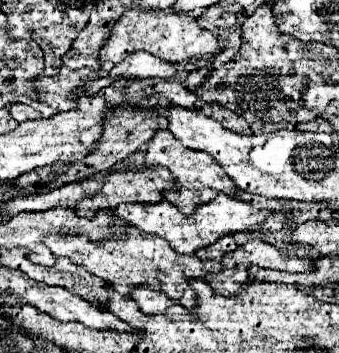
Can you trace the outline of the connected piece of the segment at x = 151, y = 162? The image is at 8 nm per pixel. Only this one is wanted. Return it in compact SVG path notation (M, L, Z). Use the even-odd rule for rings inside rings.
M159 130L149 140L147 150L145 150L145 160L147 160L147 166L163 166L163 162L165 162L165 166L171 170L171 174L179 180L181 190L167 192L165 200L175 204L185 216L191 216L191 212L195 212L197 206L215 200L219 192L223 192L227 196L237 196L237 186L231 182L231 178L225 174L225 170L219 166L219 162L215 158L211 158L205 152L195 152L195 150L179 144L175 140L175 136L171 136L169 130ZM163 144L171 144L171 146L163 146ZM163 156L165 156L165 160L163 160Z

